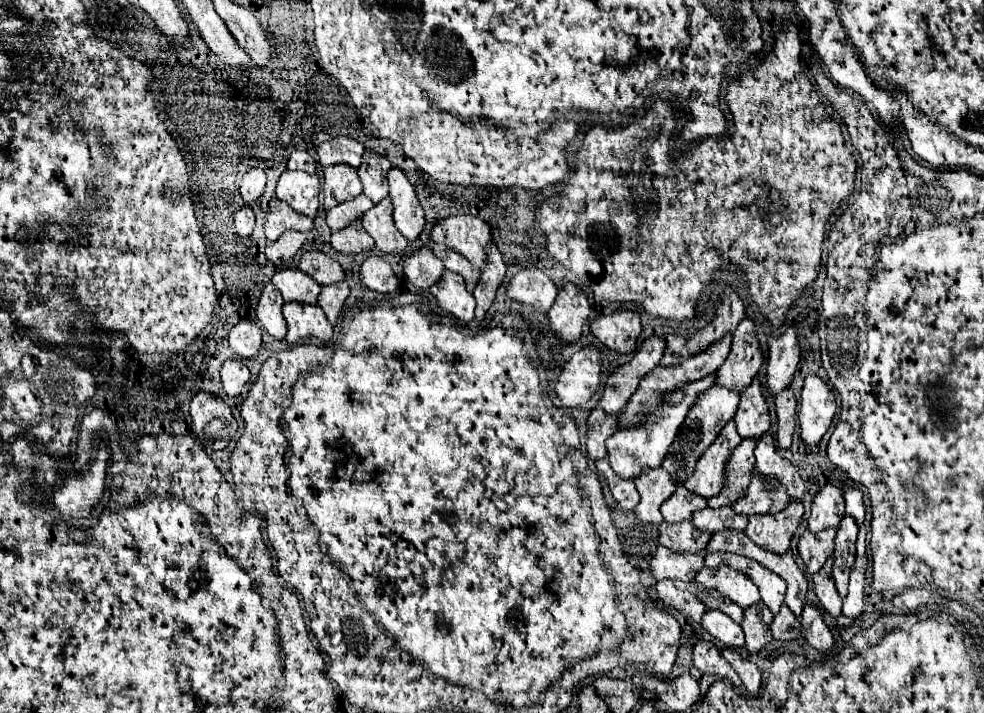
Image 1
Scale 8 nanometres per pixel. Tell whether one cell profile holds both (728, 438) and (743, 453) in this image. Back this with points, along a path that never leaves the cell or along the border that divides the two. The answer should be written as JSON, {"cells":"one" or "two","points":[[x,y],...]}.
{"cells":"two","points":[[708,500],[718,495],[719,491],[723,488],[725,465],[733,449],[741,443],[742,438]]}

